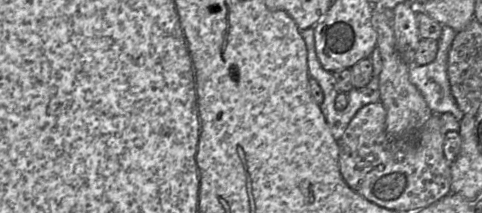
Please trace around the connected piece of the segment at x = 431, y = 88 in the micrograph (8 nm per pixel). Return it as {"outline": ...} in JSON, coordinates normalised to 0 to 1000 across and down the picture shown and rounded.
{"outline":[[[932,122],[917,131],[905,272],[886,305],[851,305],[849,371],[898,531],[936,531],[956,568],[965,531],[954,516],[936,437],[927,343],[929,239],[946,150]]]}

